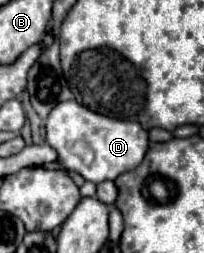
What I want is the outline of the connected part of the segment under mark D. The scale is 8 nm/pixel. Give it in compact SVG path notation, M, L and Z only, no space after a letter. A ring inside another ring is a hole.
M63 101L53 107L45 123L47 143L57 151L67 171L79 173L91 183L115 181L123 171L133 171L149 149L149 133L137 121L121 121L93 113L77 101Z

